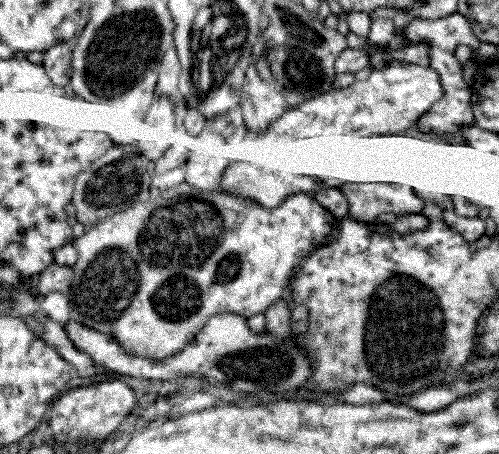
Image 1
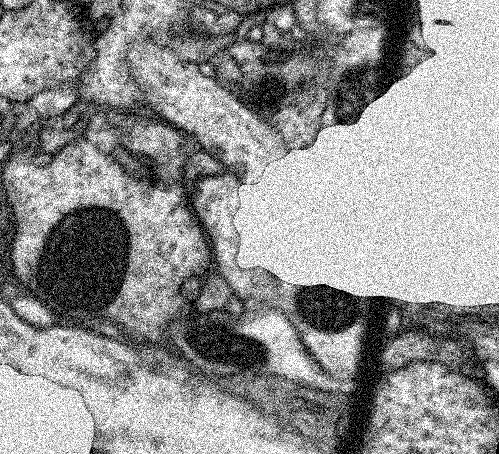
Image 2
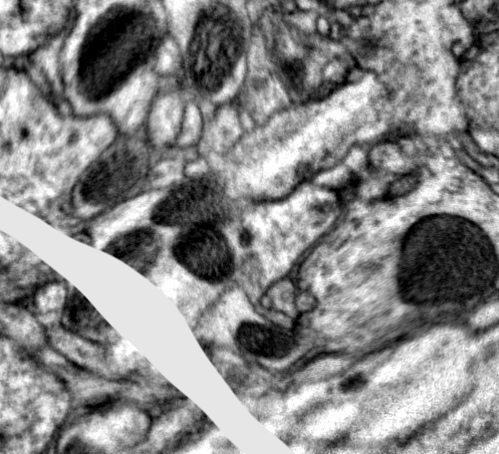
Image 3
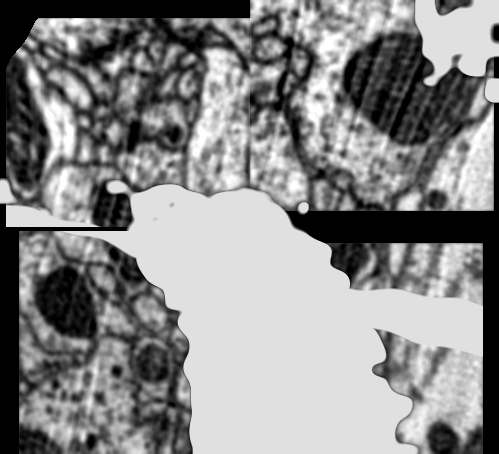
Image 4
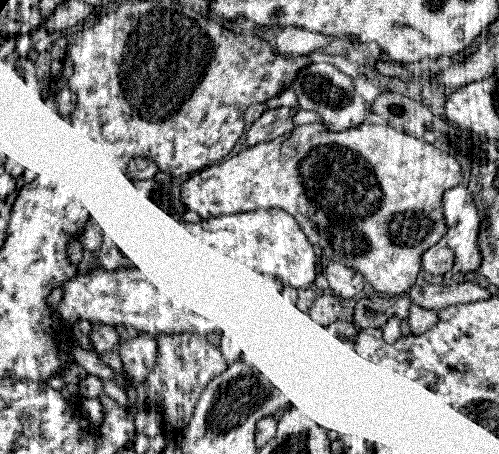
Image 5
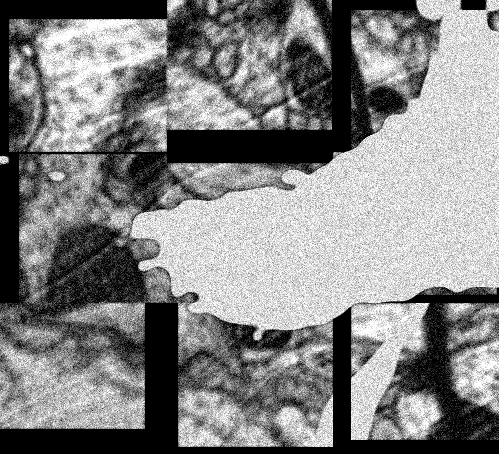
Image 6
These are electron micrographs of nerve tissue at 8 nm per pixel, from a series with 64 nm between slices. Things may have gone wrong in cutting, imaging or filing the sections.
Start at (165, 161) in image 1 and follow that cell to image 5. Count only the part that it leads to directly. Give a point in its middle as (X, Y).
(305, 297)

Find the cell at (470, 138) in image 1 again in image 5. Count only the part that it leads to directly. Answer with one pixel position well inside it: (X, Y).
(2, 184)

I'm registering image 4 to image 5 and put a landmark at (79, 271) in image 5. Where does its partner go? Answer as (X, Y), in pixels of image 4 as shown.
(246, 75)

